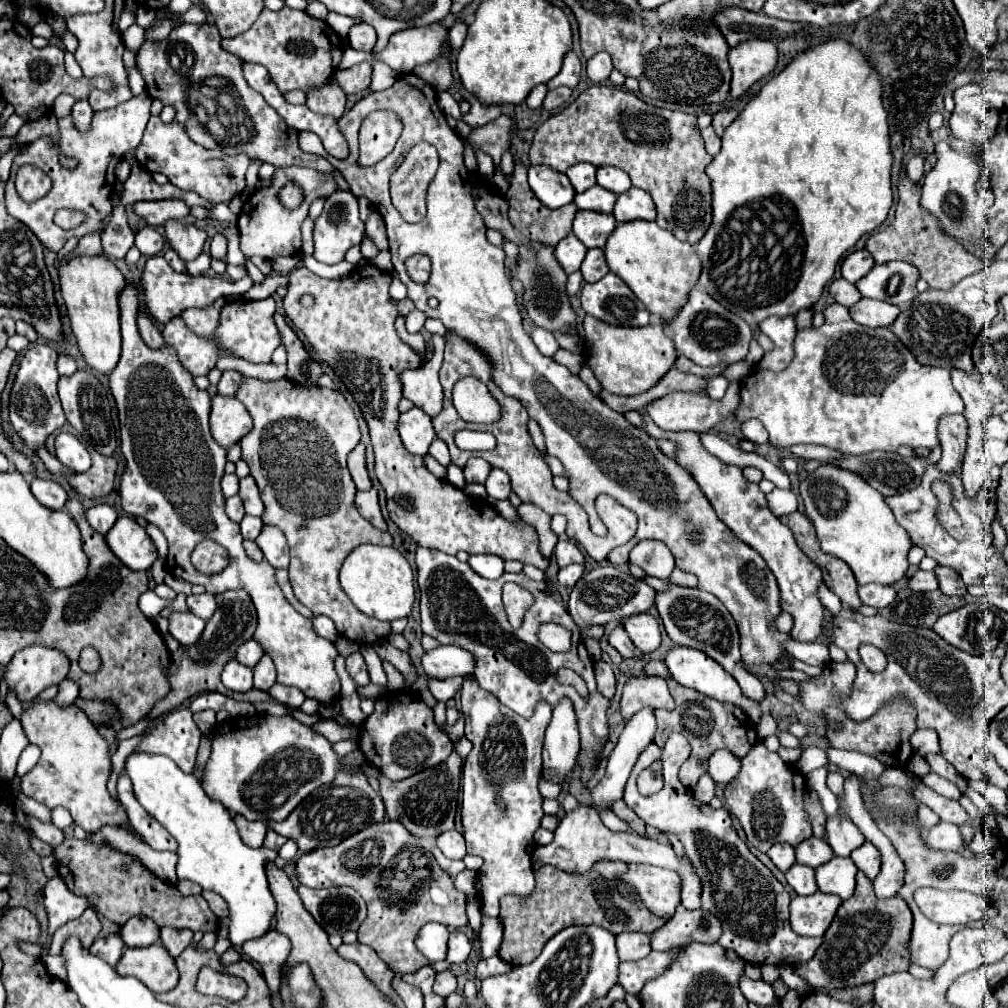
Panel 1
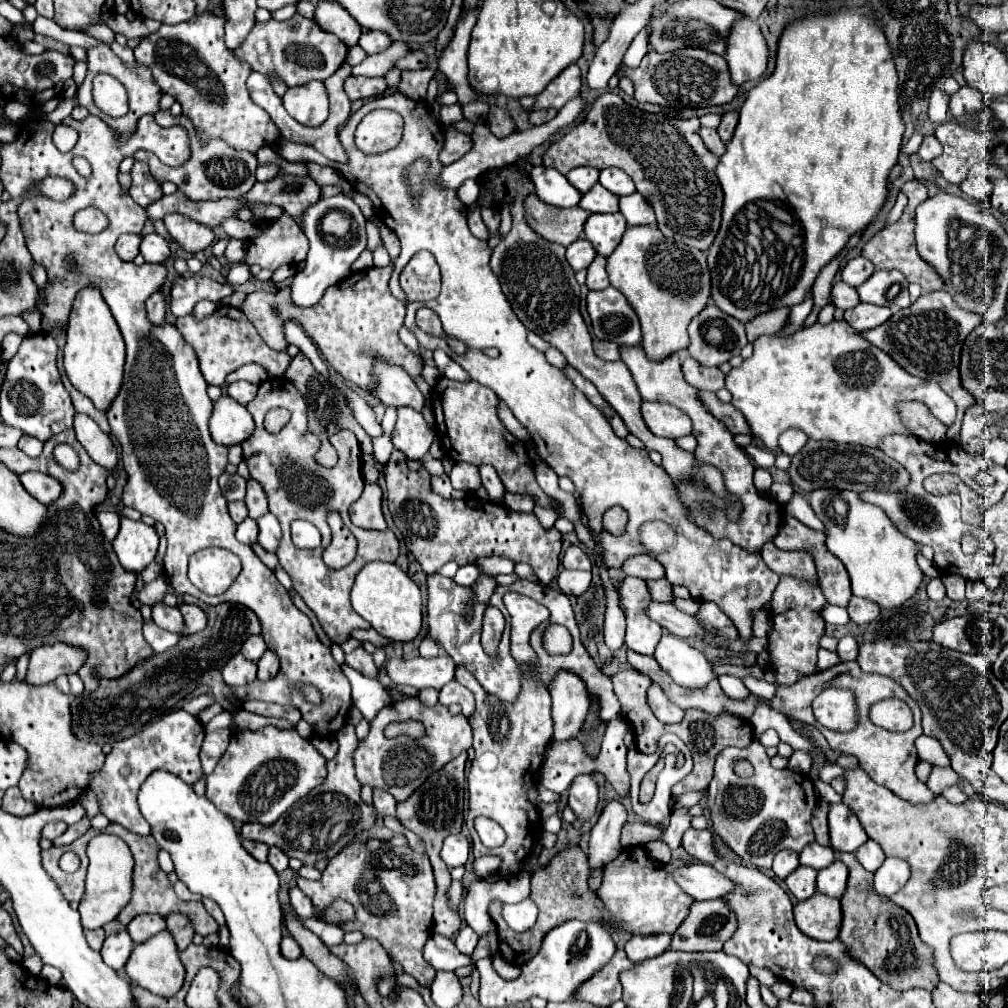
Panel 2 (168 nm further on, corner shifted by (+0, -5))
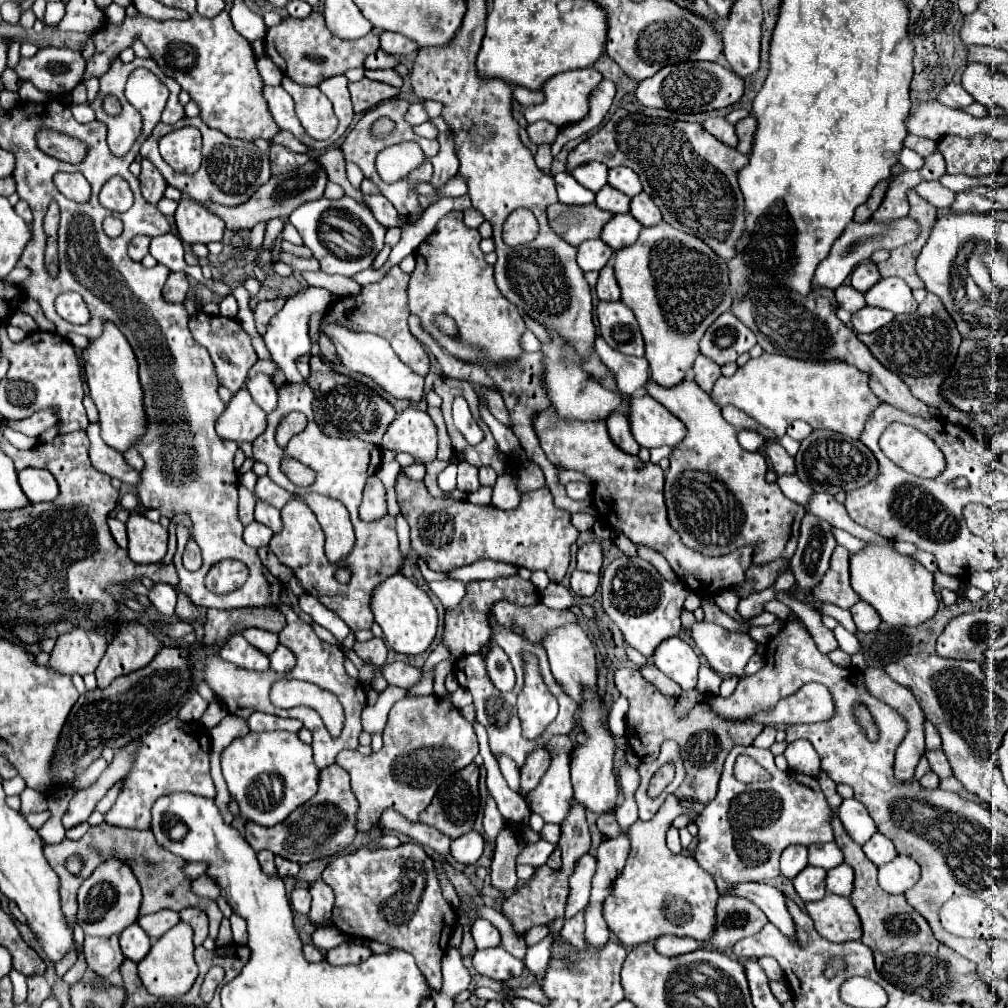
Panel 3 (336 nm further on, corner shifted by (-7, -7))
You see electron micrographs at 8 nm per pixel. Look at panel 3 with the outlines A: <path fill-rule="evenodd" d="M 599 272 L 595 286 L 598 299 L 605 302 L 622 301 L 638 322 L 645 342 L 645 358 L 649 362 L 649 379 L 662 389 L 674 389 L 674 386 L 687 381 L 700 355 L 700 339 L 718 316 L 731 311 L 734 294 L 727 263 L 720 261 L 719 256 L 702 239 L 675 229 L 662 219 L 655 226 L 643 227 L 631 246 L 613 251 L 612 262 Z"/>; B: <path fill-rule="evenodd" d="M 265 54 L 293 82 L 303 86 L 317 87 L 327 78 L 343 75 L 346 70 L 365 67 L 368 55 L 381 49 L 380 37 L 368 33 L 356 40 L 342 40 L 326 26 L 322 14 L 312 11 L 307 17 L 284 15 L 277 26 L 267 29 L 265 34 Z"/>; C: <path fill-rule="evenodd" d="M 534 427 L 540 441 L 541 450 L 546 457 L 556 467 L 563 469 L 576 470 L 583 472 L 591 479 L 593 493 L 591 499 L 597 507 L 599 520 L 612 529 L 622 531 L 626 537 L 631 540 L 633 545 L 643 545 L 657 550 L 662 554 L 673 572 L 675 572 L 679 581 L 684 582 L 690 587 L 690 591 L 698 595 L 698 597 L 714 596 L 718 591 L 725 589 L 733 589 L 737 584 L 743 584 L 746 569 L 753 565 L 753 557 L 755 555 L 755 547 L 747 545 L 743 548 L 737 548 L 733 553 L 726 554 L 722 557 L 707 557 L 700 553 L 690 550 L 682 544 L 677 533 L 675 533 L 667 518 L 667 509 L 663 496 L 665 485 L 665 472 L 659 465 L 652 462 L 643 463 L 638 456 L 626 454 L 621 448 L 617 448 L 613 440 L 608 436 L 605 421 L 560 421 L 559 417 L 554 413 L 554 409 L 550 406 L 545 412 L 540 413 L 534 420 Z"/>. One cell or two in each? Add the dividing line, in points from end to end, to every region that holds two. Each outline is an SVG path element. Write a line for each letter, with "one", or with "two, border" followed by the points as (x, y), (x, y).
A: two, border (612, 262), (612, 269), (620, 290), (621, 300)
B: one
C: one

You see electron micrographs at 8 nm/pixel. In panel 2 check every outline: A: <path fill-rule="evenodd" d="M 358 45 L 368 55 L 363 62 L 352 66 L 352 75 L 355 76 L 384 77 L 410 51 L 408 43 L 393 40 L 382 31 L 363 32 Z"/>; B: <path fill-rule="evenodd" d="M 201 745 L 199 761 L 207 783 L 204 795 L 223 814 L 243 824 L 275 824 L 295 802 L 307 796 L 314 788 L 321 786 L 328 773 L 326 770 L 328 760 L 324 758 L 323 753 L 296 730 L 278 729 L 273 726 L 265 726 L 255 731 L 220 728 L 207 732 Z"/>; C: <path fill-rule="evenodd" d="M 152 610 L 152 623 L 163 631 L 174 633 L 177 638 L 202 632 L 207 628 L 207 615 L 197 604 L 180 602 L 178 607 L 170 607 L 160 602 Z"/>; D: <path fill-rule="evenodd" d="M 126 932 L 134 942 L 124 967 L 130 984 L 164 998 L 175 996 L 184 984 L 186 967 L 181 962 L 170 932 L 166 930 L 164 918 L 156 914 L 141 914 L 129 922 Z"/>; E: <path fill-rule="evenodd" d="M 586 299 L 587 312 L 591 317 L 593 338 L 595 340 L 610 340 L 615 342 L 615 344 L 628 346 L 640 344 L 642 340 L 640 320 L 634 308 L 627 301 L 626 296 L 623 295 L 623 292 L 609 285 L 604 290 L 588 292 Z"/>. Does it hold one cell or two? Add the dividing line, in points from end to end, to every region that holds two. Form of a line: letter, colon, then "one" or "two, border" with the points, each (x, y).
A: two, border (393, 40), (383, 51), (368, 55)
B: two, border (233, 731), (216, 766), (205, 776)
C: two, border (179, 606), (179, 611), (185, 625), (184, 634)
D: two, border (165, 929), (149, 939), (134, 945)
E: one

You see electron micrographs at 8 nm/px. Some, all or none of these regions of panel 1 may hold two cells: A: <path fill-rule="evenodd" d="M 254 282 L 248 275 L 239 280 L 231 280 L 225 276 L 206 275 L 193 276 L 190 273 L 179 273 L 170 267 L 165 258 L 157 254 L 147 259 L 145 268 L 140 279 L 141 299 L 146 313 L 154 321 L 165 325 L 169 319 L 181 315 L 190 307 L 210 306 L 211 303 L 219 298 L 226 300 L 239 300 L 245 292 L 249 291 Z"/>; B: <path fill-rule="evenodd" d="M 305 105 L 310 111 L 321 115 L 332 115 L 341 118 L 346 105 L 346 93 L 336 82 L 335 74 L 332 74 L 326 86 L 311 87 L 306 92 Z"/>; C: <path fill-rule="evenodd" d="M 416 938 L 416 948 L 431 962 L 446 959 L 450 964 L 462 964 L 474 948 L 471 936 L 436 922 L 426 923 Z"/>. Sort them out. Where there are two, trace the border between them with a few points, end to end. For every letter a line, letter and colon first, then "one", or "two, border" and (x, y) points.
A: one
B: one
C: two, border (451, 929), (447, 939), (446, 958)

